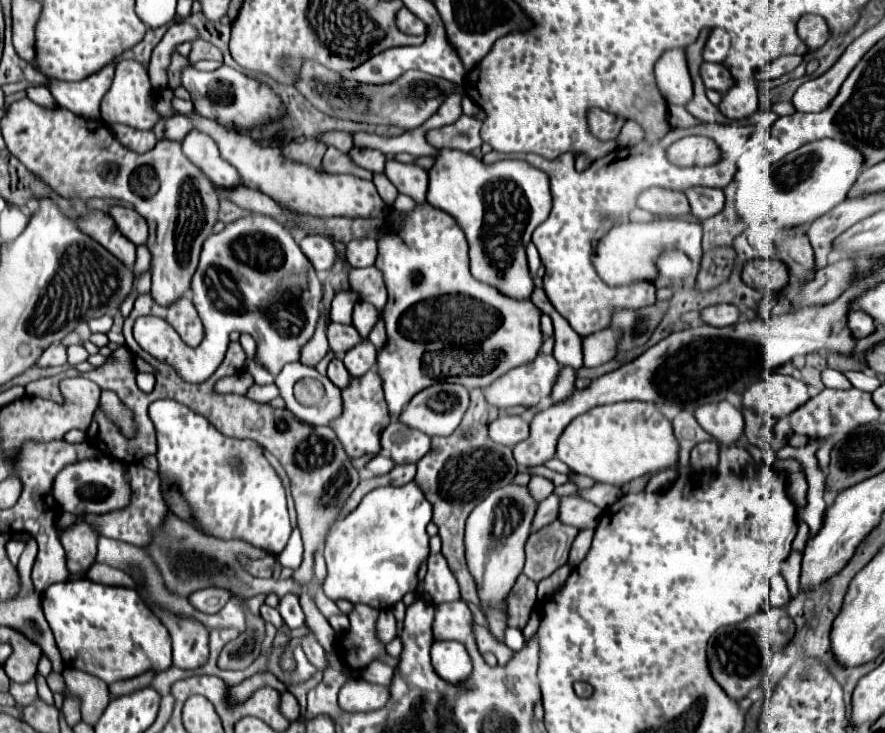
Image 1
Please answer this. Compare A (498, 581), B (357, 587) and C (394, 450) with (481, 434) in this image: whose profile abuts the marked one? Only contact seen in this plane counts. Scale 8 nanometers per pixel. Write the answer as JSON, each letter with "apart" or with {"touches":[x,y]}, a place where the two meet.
{"A":{"touches":[464,544]},"B":{"touches":[425,498]},"C":{"touches":[426,452]}}

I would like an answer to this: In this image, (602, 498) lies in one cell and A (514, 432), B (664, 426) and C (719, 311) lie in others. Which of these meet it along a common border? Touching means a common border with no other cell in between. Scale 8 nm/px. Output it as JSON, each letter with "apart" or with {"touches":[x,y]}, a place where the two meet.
{"A":"apart","B":{"touches":[609,484]},"C":"apart"}

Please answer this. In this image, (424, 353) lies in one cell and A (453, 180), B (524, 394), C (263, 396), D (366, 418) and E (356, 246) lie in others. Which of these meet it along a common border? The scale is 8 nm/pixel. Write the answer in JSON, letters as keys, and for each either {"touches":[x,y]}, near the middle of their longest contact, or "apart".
{"A":{"touches":[468,255]},"B":{"touches":[511,369]},"C":"apart","D":{"touches":[384,392]},"E":{"touches":[377,253]}}

